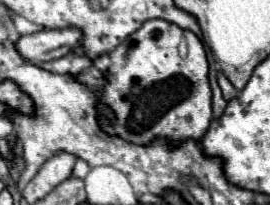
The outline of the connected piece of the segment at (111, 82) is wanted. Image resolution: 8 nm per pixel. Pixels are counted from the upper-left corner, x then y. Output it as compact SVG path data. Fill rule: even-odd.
M153 19L111 51L109 59L111 65L105 71L107 83L97 99L113 113L113 119L97 115L99 127L107 135L121 137L133 145L149 145L161 137L175 147L189 139L203 139L211 123L209 65L201 41L191 31L181 31L173 23Z

